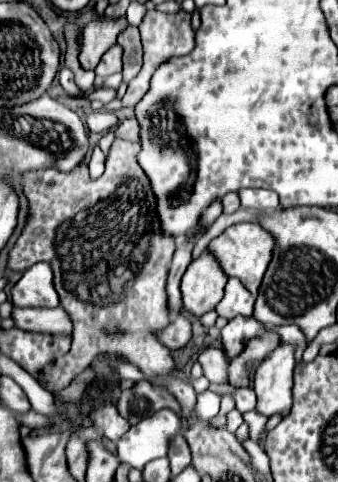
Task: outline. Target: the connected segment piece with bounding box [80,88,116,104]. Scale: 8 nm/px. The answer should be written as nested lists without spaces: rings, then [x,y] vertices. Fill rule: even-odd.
[[[107,88],[107,89],[97,89],[89,94],[84,94],[80,98],[86,98],[89,101],[93,100],[100,100],[103,103],[108,103],[116,98],[116,90],[112,88]]]

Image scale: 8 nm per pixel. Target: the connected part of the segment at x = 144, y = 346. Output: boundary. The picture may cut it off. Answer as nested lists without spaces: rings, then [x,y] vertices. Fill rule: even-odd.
[[[116,139],[110,147],[106,171],[96,181],[90,179],[88,167],[84,165],[78,165],[70,173],[62,173],[58,169],[24,173],[24,193],[30,201],[30,217],[26,229],[22,231],[10,253],[8,265],[14,271],[26,271],[38,261],[46,261],[52,265],[60,305],[74,321],[70,355],[58,367],[60,377],[68,381],[72,381],[80,371],[84,371],[90,361],[94,361],[96,355],[102,351],[120,355],[124,361],[140,367],[152,379],[174,369],[170,349],[166,349],[154,337],[154,331],[170,323],[166,277],[176,247],[174,237],[166,237],[166,233],[162,233],[152,185],[136,161],[138,153],[138,143]]]

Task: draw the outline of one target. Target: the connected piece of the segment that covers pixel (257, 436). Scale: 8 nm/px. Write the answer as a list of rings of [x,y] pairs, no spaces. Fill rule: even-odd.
[[[250,411],[244,413],[244,423],[248,423],[250,427],[250,439],[254,439],[262,449],[264,449],[264,425],[266,425],[266,417],[262,417],[258,411]]]

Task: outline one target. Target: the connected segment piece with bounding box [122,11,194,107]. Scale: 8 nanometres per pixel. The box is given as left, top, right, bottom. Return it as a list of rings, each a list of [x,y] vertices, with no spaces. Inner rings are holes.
[[[148,11],[144,21],[140,23],[140,33],[142,33],[142,45],[144,45],[144,65],[140,69],[140,73],[130,81],[128,91],[122,97],[124,107],[134,107],[150,89],[150,77],[154,75],[154,71],[166,63],[170,57],[182,57],[188,55],[194,49],[194,31],[190,27],[190,15],[186,11],[180,11],[176,15],[170,13],[160,13],[160,11]]]

